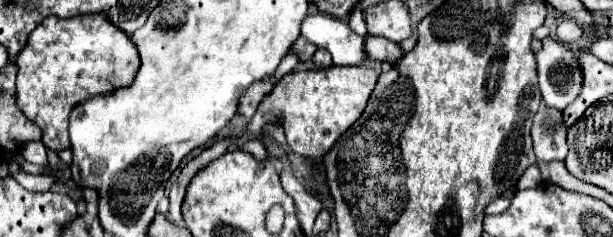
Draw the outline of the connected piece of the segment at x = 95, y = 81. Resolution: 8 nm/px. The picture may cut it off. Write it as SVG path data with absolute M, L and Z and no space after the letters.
M50 16L28 36L28 44L24 50L16 56L18 64L18 78L16 78L16 104L18 108L42 128L42 142L48 150L60 152L70 148L70 136L68 136L68 116L72 108L88 98L110 94L118 88L126 88L136 78L136 72L140 68L140 58L136 52L136 46L130 42L124 32L116 32L104 16L76 16L72 20L60 20L56 16Z

